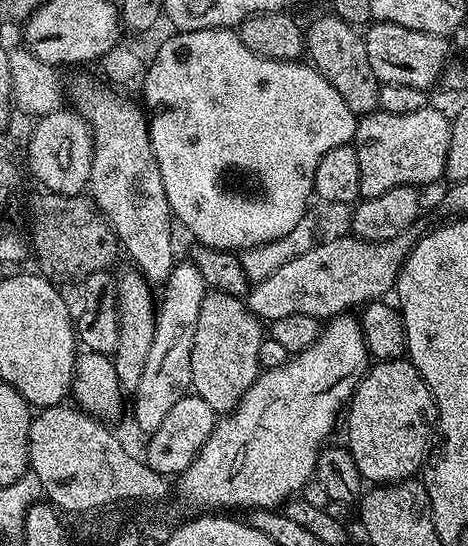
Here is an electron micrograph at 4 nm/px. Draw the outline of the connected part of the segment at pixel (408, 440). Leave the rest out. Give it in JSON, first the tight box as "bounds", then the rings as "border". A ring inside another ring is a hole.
{"bounds":[346,358,436,484],"border":[[[407,358],[373,362],[357,385],[356,392],[352,394],[346,407],[346,415],[347,411],[346,446],[354,457],[354,465],[358,465],[358,473],[369,484],[401,483],[404,479],[413,478],[425,466],[430,455],[430,440],[434,435],[436,403],[432,400],[430,389],[424,384],[418,369]]]}

